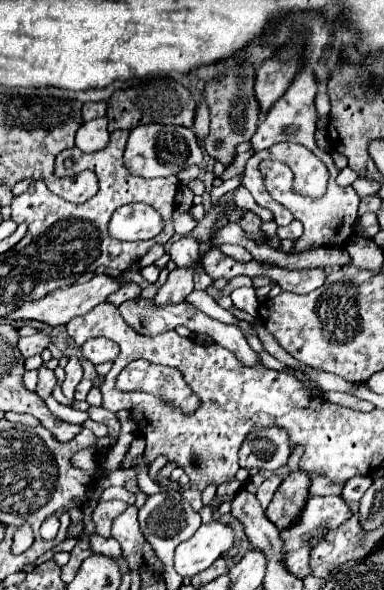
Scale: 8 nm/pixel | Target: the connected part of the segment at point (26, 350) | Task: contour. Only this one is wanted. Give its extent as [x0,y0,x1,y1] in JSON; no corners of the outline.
[18,331,52,357]

